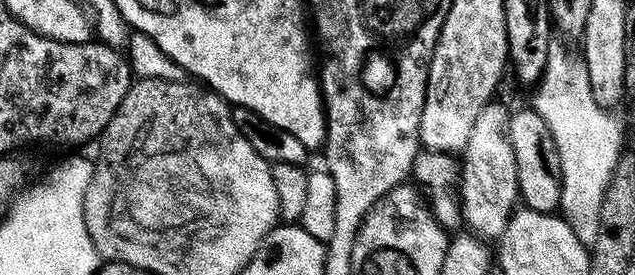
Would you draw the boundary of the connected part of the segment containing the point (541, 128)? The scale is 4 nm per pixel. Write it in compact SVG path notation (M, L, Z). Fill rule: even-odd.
M533 108L514 110L510 116L508 136L512 144L512 152L516 156L516 176L518 177L518 196L521 205L527 210L535 210L541 214L553 214L562 205L562 169L560 168L560 152L556 152L556 140L552 140L552 132L548 124Z

